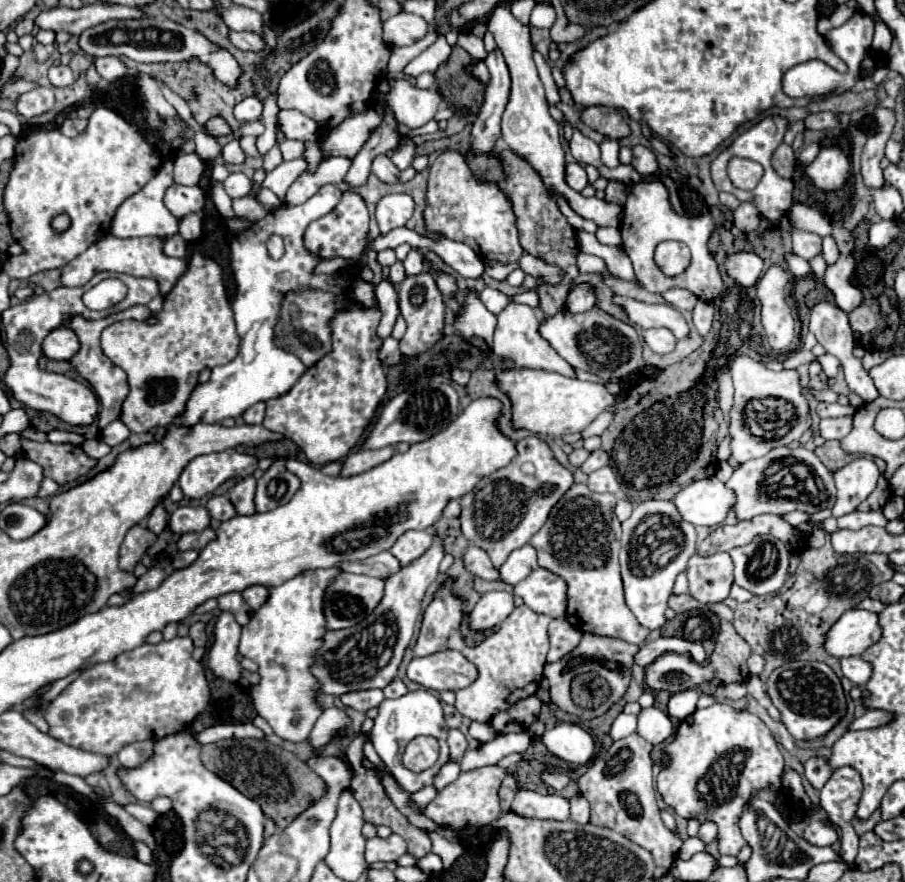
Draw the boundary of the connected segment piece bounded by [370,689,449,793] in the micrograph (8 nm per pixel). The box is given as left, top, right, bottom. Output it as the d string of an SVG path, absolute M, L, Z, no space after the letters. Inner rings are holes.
M417 689L417 691L409 691L407 695L403 697L397 697L397 699L383 699L381 705L379 705L379 715L374 719L374 726L370 734L370 740L387 767L389 771L395 775L395 781L407 791L407 793L415 793L417 789L421 787L427 787L433 783L433 777L437 775L437 771L449 761L449 747L447 747L447 735L449 735L449 727L445 723L445 717L443 717L443 707L441 707L441 701L431 695L429 691L425 689ZM417 735L431 735L439 741L439 747L441 747L441 753L439 753L439 759L437 763L427 769L427 771L421 771L421 773L415 773L411 769L405 769L403 767L403 751L407 747L407 743L417 737Z

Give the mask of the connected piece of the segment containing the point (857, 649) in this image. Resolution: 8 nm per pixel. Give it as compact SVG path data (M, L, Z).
M851 609L829 631L825 651L837 659L863 655L883 635L879 615L865 609Z

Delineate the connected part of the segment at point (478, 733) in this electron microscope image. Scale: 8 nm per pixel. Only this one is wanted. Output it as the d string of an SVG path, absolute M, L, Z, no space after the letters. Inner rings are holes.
M473 723L473 725L469 727L469 735L471 735L473 739L479 739L479 741L491 741L491 739L495 737L493 729L489 729L489 723L485 723L485 725Z

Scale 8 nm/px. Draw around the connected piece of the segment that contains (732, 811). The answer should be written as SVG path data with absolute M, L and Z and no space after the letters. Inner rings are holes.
M715 703L715 705L707 707L707 709L697 709L697 711L695 711L693 715L689 715L685 721L681 721L681 725L679 725L679 729L677 729L677 735L675 735L673 743L667 745L665 753L667 753L667 757L669 757L669 763L667 763L667 765L661 769L661 773L657 775L657 789L659 789L659 793L663 795L663 801L665 801L669 807L673 807L677 815L681 815L681 817L685 817L685 819L695 817L695 819L699 819L699 821L707 821L707 819L709 819L709 821L715 821L717 827L719 827L719 853L721 853L721 855L737 855L737 853L741 851L741 847L745 845L745 839L743 839L743 835L741 835L741 831L739 831L739 815L741 815L741 811L743 811L743 805L749 801L749 797L751 797L753 791L763 789L763 787L779 787L779 785L781 785L783 755L779 753L777 743L775 743L771 731L767 729L767 725L765 725L757 715L749 713L747 709L741 711L741 709L735 709L735 707L727 705L727 703Z

